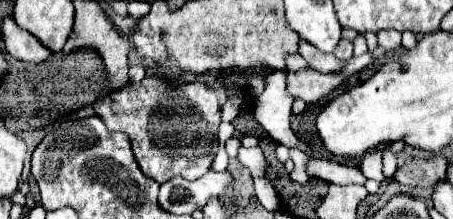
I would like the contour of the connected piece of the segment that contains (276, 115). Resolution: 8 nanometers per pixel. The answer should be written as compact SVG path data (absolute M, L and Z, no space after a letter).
M275 70L267 76L267 86L263 94L255 98L253 116L273 140L277 140L283 146L303 148L303 152L311 156L311 150L307 150L307 144L299 140L289 126L291 104L293 104L293 98L285 90L285 74Z

